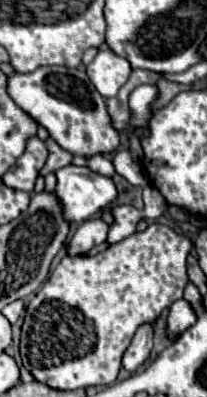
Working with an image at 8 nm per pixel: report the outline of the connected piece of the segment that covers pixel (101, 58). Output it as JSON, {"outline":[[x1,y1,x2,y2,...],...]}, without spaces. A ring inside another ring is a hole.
{"outline":[[101,50,87,66,87,76,101,96,111,98,129,80,131,64,111,50]]}

